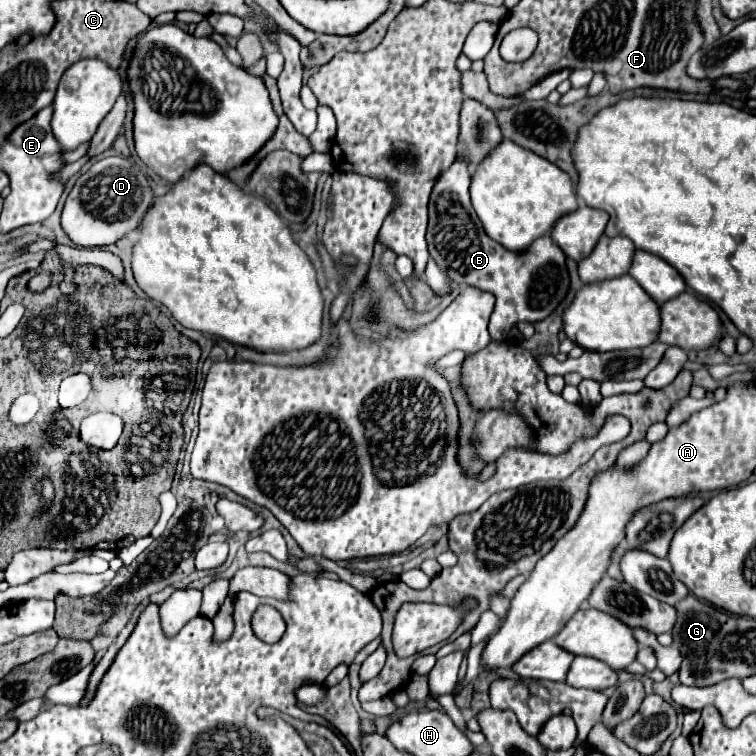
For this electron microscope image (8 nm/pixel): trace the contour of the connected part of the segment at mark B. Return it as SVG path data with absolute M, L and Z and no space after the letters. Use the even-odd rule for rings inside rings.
M458 155L456 161L448 167L448 171L440 173L440 177L434 183L432 195L430 195L430 203L428 203L430 221L428 221L428 233L426 233L428 251L430 251L430 257L436 261L436 265L452 281L456 281L458 285L466 283L466 285L472 285L476 289L490 291L496 297L496 313L490 317L490 335L492 335L492 339L500 341L510 333L510 329L516 323L520 323L520 315L530 315L530 323L534 323L534 321L546 319L558 307L558 303L564 299L564 295L568 291L568 273L566 273L566 263L564 263L566 257L560 251L560 247L554 245L550 235L538 237L522 253L508 251L500 243L492 241L484 233L484 227L482 227L482 223L480 223L472 203L470 203L468 187L470 187L470 161L466 155Z

